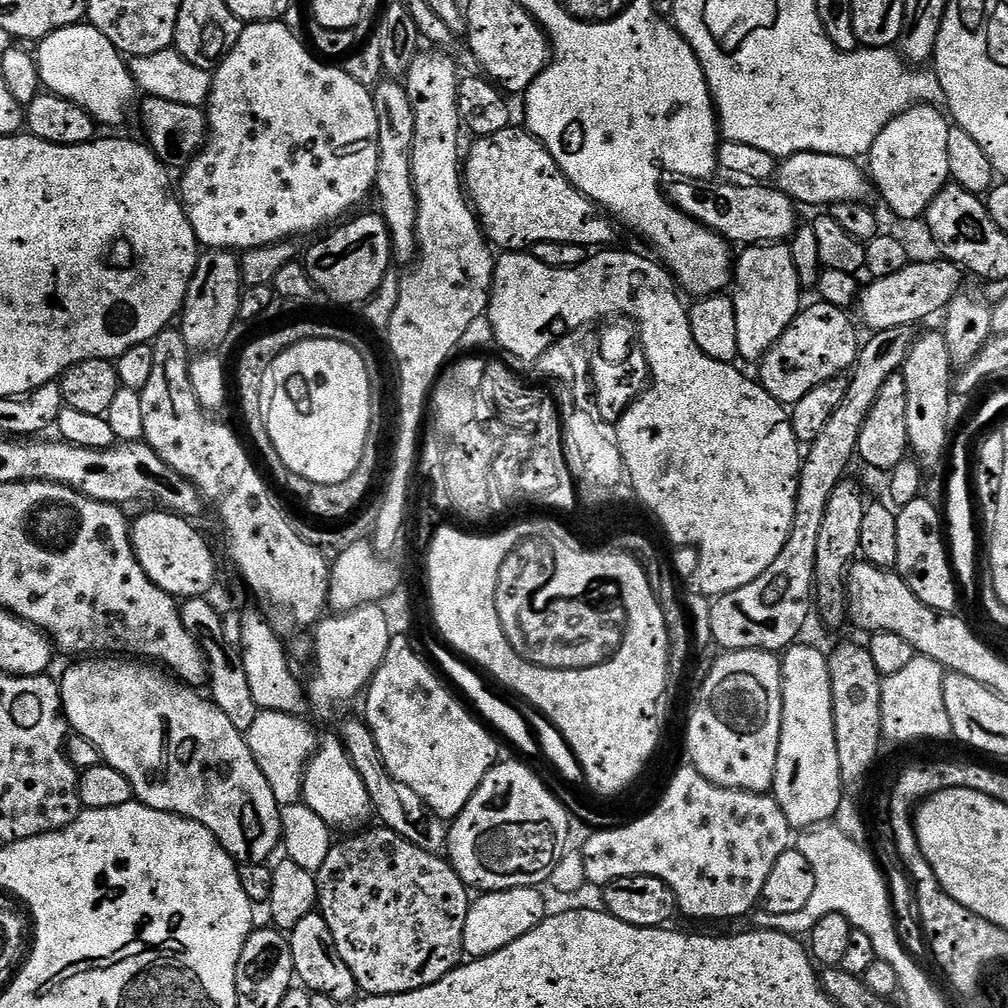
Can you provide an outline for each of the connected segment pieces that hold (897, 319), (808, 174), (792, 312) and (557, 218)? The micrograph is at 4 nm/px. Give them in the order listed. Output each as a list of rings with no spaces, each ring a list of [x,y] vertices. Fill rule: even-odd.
[[[935,259],[924,260],[921,264],[909,262],[902,270],[898,270],[898,274],[890,274],[890,278],[872,280],[869,288],[867,285],[858,297],[859,323],[864,323],[872,332],[881,332],[894,330],[894,326],[912,328],[930,319],[935,312],[943,313],[961,291],[962,269],[946,259]]]
[[[799,152],[793,156],[783,157],[779,161],[774,177],[775,187],[795,200],[797,205],[841,204],[842,202],[854,202],[859,204],[867,201],[868,195],[873,195],[874,188],[866,175],[865,169],[860,168],[855,159],[847,156],[835,156],[834,154],[818,154],[817,152]]]
[[[787,243],[748,246],[741,252],[744,253],[741,256],[739,253],[734,260],[736,292],[731,293],[738,318],[738,357],[741,361],[759,362],[801,312],[802,285]]]
[[[509,126],[493,136],[473,139],[472,149],[469,152],[467,149],[462,160],[464,187],[489,245],[504,252],[523,252],[542,242],[570,242],[592,250],[611,245],[608,243],[615,238],[617,225],[568,181],[541,140],[523,127],[516,127]]]

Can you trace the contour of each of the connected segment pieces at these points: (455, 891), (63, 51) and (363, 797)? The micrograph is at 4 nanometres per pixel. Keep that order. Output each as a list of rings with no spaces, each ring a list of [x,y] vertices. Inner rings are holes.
[[[369,827],[367,830],[353,835],[351,837],[353,840],[344,840],[341,844],[336,842],[331,845],[329,854],[326,855],[326,860],[323,862],[320,871],[315,873],[316,898],[318,911],[324,917],[326,926],[330,926],[330,934],[334,934],[334,946],[338,946],[338,954],[342,954],[342,962],[346,962],[346,966],[350,966],[350,974],[354,974],[357,989],[370,996],[397,996],[403,992],[413,992],[438,982],[461,963],[464,951],[462,930],[466,926],[470,889],[467,884],[462,882],[462,878],[452,869],[451,863],[443,855],[422,850],[418,846],[406,842],[406,838],[394,834],[388,828],[375,827]]]
[[[87,22],[54,30],[35,49],[41,85],[51,95],[74,102],[91,114],[97,125],[120,124],[137,103],[138,89],[129,61],[112,45],[110,38]]]
[[[332,736],[332,738],[328,738],[325,741],[323,739],[317,745],[317,749],[313,752],[311,759],[308,760],[303,776],[301,799],[334,830],[340,828],[350,830],[349,832],[357,831],[365,827],[374,814],[366,786],[363,785],[362,778],[359,777],[353,763],[350,762],[344,745],[339,737],[336,736]]]

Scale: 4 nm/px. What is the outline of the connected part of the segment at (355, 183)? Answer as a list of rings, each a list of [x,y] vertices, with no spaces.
[[[283,19],[263,20],[257,24],[245,23],[238,42],[232,47],[228,57],[214,70],[212,93],[208,95],[206,105],[208,139],[204,141],[200,153],[183,169],[181,176],[184,177],[178,180],[180,203],[184,205],[184,213],[194,230],[197,244],[205,249],[235,250],[243,254],[252,248],[283,244],[296,238],[292,236],[304,236],[307,232],[318,231],[319,228],[327,229],[341,218],[347,217],[347,212],[355,204],[362,203],[376,187],[376,175],[380,169],[380,127],[375,95],[366,86],[362,86],[362,82],[354,82],[354,78],[350,78],[350,74],[346,74],[343,67],[327,68],[324,65],[327,63],[313,55],[309,45],[303,39],[300,41],[284,23]]]

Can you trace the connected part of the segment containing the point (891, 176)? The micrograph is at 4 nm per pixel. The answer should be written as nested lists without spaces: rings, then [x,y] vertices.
[[[920,104],[917,108],[906,110],[878,134],[874,146],[866,157],[866,168],[870,173],[871,183],[875,191],[880,192],[884,204],[900,220],[916,220],[927,213],[930,202],[944,188],[950,180],[950,161],[948,160],[946,145],[950,120],[939,107],[930,104]]]

